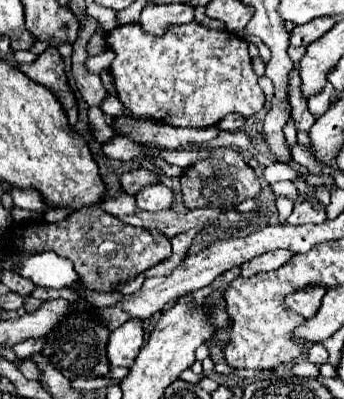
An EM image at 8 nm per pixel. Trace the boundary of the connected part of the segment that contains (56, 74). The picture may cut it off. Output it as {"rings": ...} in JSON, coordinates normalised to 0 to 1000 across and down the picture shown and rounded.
{"rings":[[[140,120],[128,135],[110,140],[99,160],[58,160],[58,175],[76,180],[76,190],[122,216],[134,216],[163,251],[180,261],[198,291],[198,311],[221,311],[221,246],[209,221],[192,201],[192,165],[163,120]]]}

